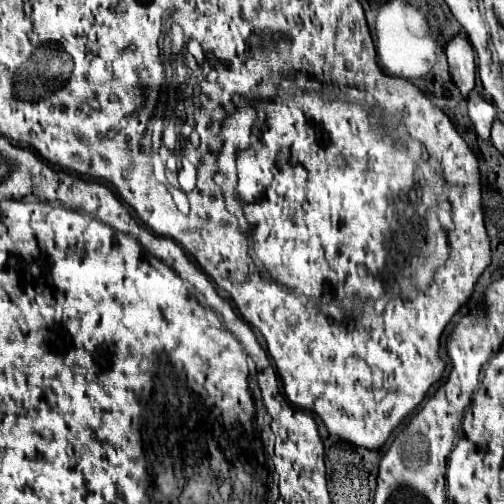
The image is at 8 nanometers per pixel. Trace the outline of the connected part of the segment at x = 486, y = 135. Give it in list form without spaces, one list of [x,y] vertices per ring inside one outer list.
[[[470,91],[468,93],[468,115],[470,115],[470,121],[476,133],[484,141],[490,141],[490,127],[492,127],[492,121],[496,119],[496,107],[490,101],[486,101],[478,91]]]

